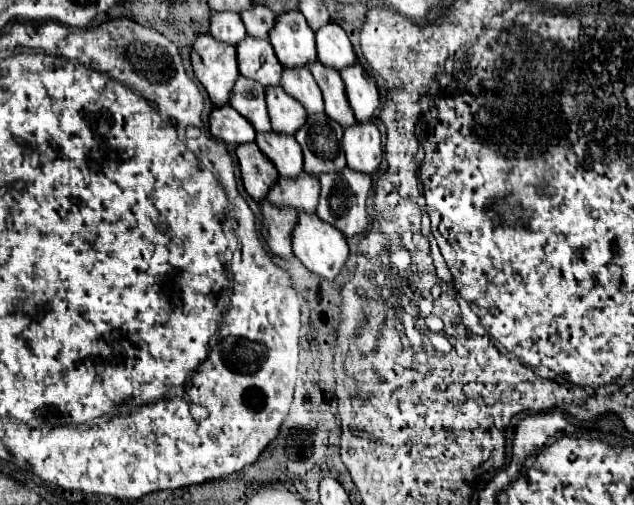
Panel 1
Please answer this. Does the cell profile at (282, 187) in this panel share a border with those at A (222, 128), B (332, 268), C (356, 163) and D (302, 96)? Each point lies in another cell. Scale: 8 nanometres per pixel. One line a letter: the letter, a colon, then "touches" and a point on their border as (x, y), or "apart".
A: apart
B: touches (306, 215)
C: apart
D: apart

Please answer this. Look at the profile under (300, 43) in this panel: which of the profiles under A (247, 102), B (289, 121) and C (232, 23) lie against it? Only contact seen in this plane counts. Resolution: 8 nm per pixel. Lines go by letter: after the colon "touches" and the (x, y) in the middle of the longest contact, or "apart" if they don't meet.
A: apart
B: apart
C: apart

